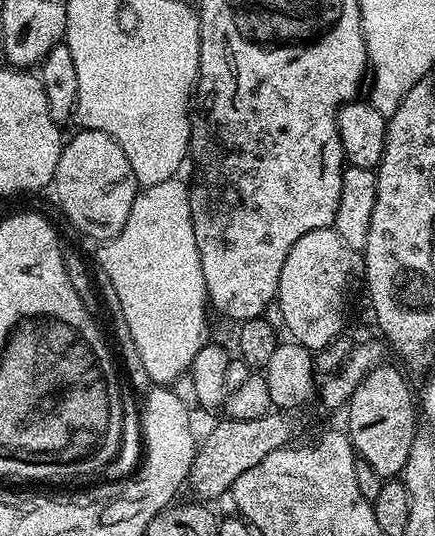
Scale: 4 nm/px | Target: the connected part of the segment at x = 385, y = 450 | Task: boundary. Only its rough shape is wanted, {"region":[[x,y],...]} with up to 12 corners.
{"region":[[376,366],[349,397],[356,457],[382,480],[407,464],[415,394]]}

